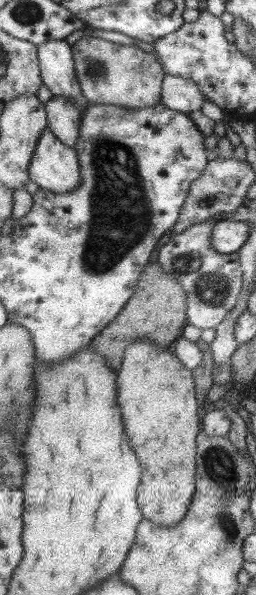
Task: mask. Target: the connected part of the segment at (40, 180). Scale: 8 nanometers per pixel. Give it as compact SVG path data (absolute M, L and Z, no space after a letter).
M48 127L42 129L28 165L28 177L50 193L72 191L80 183L80 170L73 149L62 145Z

